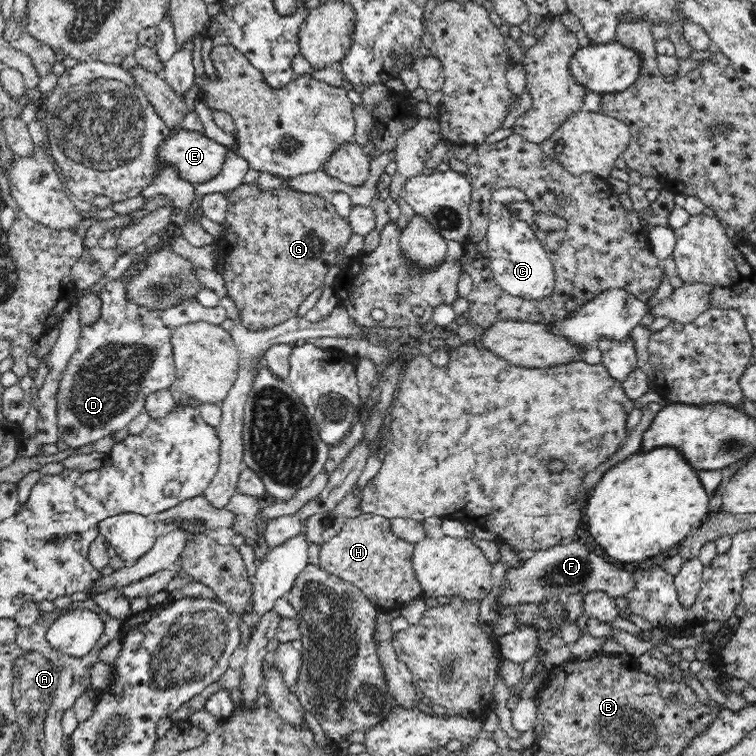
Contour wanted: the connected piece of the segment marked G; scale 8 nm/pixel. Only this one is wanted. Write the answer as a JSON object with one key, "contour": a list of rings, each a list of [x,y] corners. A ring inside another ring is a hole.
{"contour":[[[255,183],[241,184],[237,186],[233,191],[226,191],[225,197],[229,202],[228,212],[226,220],[223,223],[225,227],[223,235],[234,236],[236,240],[230,246],[230,250],[226,252],[224,256],[224,266],[222,266],[222,279],[224,279],[224,288],[227,296],[230,296],[236,304],[236,308],[242,323],[242,326],[246,329],[254,332],[264,331],[272,328],[273,326],[282,324],[285,320],[295,317],[298,312],[298,306],[302,304],[302,301],[312,294],[316,288],[322,286],[326,273],[331,267],[336,265],[336,258],[338,258],[338,250],[344,248],[350,237],[352,236],[352,227],[346,219],[342,219],[336,212],[335,206],[331,203],[328,196],[321,194],[312,194],[307,192],[300,192],[292,189],[282,189],[281,187],[274,190],[260,190]]]}

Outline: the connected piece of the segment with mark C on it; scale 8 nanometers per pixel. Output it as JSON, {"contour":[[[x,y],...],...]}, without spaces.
{"contour":[[[497,187],[490,199],[487,236],[484,245],[490,254],[488,265],[495,282],[510,295],[523,299],[538,300],[550,296],[552,290],[555,289],[556,275],[550,253],[532,231],[532,225],[512,216],[512,212],[508,210],[512,202],[520,202],[520,200],[529,202],[526,193],[514,187]]]}

